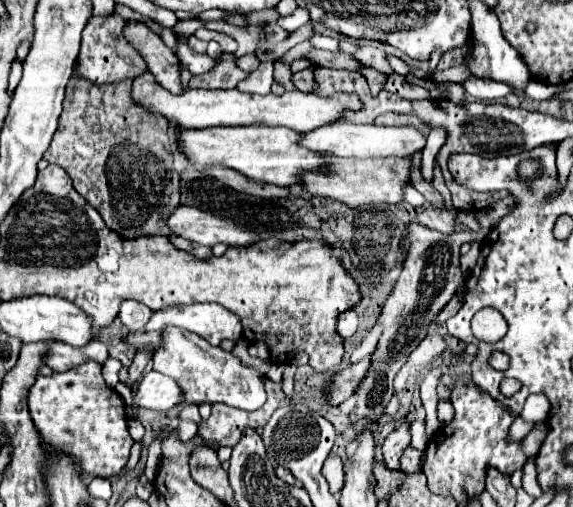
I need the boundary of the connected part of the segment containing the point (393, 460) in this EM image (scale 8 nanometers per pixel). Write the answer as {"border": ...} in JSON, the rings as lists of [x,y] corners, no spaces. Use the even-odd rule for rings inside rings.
{"border":[[[401,424],[397,426],[383,442],[383,460],[387,464],[387,468],[397,470],[399,468],[399,456],[403,452],[405,446],[409,446],[411,436],[409,436],[409,424]]]}

